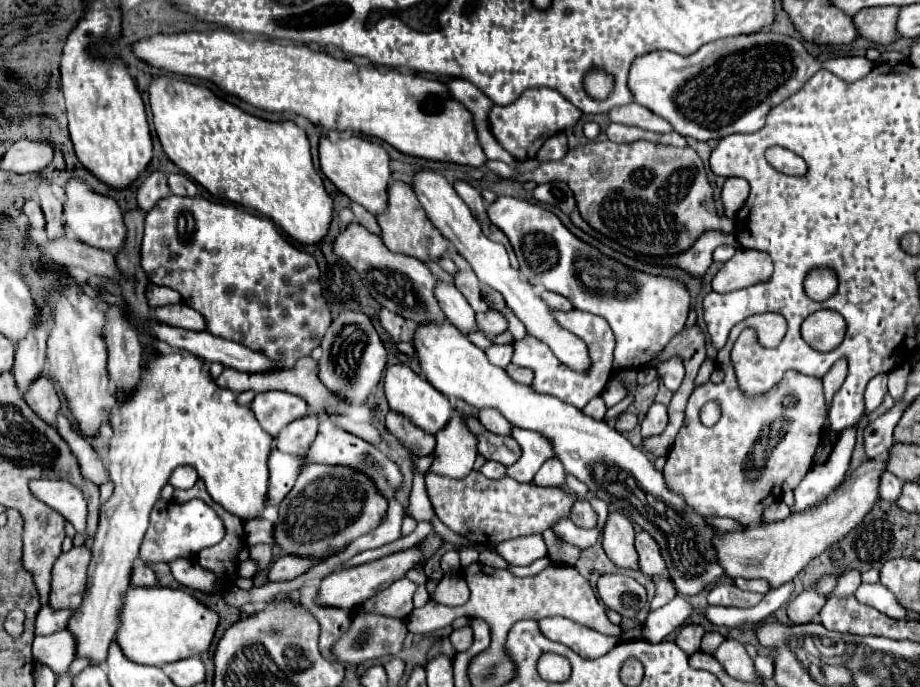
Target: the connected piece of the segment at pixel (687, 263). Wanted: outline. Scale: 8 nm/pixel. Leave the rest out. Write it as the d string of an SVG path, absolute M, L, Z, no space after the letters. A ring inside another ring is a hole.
M707 231L695 241L695 245L691 249L687 249L685 253L675 255L671 259L671 267L683 269L691 277L701 279L713 263L715 247L719 247L721 243L737 243L737 241L735 241L735 235L725 235L725 233L721 235L719 231Z

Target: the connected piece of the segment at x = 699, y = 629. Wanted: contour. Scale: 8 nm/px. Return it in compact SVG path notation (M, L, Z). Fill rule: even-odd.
M685 625L679 635L677 635L677 645L687 653L687 655L693 655L695 651L699 651L699 643L701 643L701 637L705 635L705 629L703 625Z

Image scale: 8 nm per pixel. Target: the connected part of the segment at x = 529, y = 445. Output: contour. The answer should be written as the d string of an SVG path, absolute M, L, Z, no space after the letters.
M513 425L511 429L511 437L519 443L523 455L521 459L507 467L507 475L513 477L519 483L531 483L533 475L539 471L539 467L553 457L553 447L549 439L543 439L543 435L539 435L537 431L527 431L527 429L519 429Z

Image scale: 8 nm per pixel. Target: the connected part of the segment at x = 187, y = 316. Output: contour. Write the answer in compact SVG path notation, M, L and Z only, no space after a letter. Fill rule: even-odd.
M185 303L155 309L155 319L161 323L167 323L167 325L175 325L181 329L191 329L191 331L205 331L207 329L203 315L199 315L199 311L187 307Z

